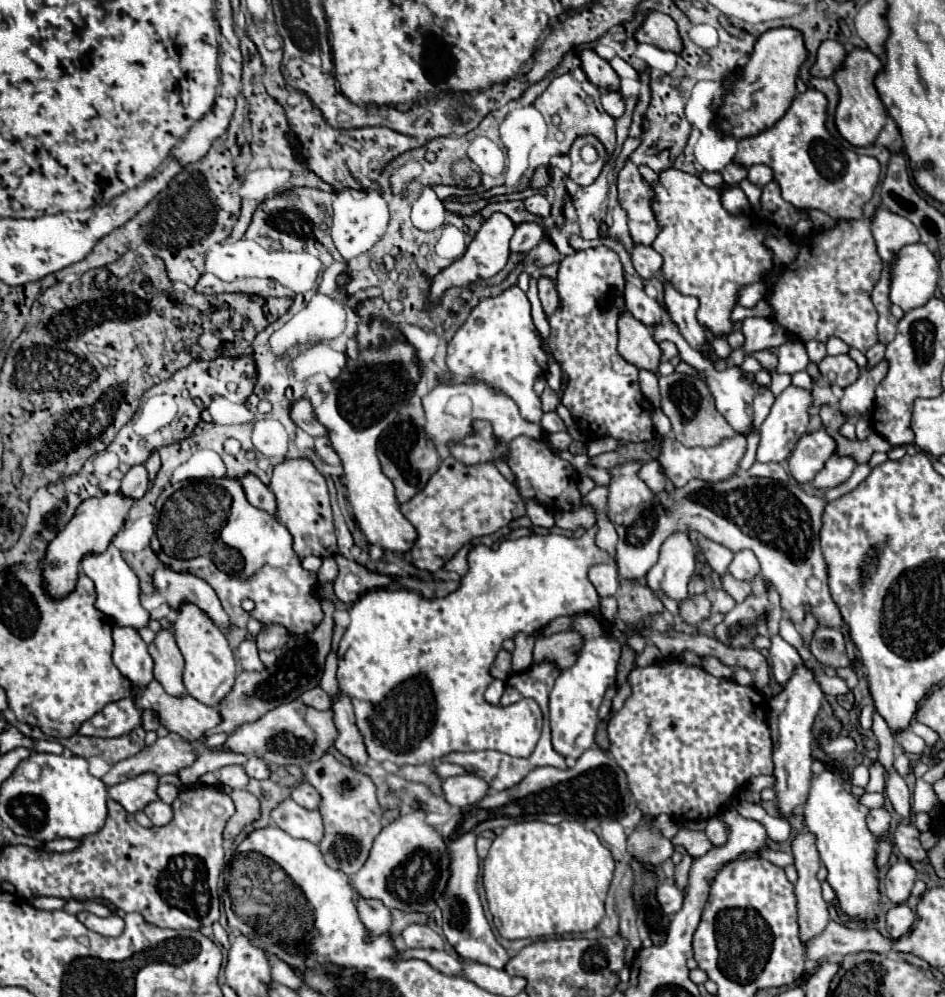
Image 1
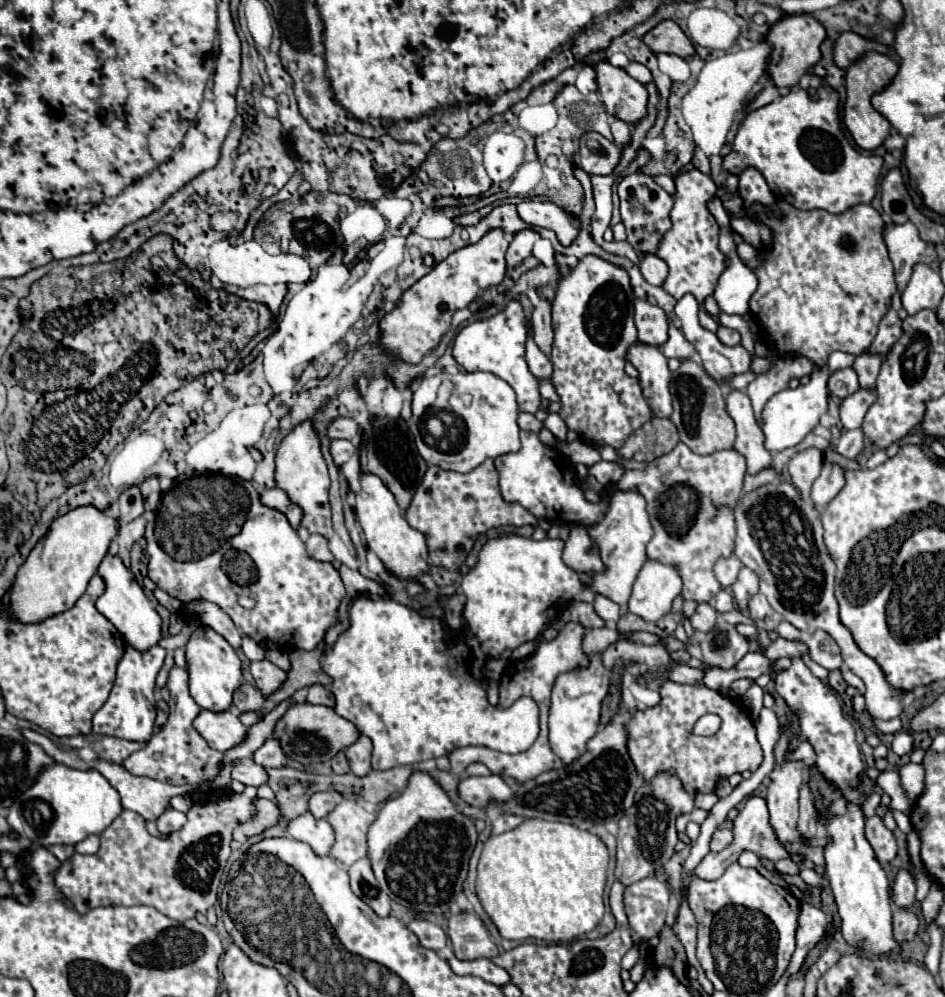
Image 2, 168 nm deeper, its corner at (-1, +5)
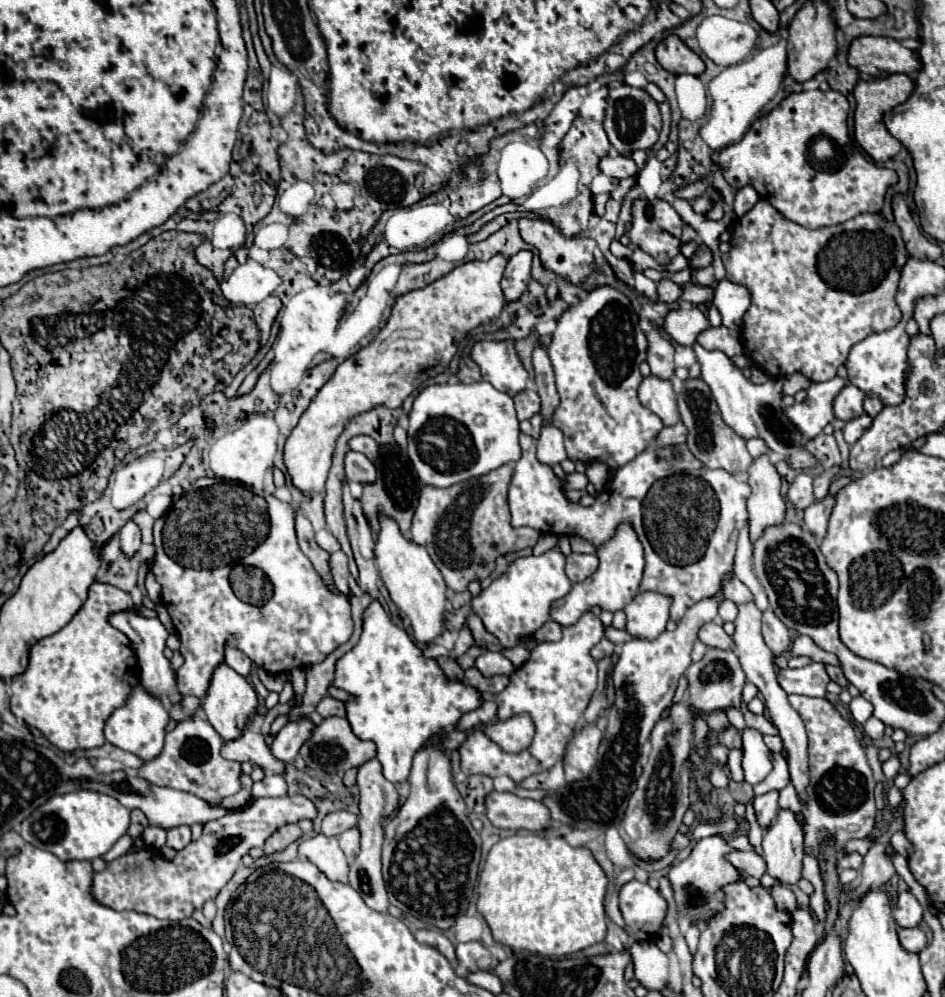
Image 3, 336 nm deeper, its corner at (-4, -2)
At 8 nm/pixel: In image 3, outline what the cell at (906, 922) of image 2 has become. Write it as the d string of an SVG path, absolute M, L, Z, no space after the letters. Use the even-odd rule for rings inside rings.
M899 927L897 933L899 933L901 945L903 945L907 951L911 951L911 953L919 953L919 951L927 945L927 937L925 937L925 933L923 933L919 927L909 927L909 929Z

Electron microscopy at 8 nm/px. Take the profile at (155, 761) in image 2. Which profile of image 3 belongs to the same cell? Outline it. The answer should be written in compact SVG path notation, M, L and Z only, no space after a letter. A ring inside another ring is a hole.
M193 713L189 719L179 721L177 727L165 735L163 751L155 759L143 763L137 769L137 777L159 787L173 787L193 793L205 801L217 801L221 797L235 795L241 789L241 767L237 761L227 761L221 757L221 745L223 741L219 733L207 721L197 717L197 713Z

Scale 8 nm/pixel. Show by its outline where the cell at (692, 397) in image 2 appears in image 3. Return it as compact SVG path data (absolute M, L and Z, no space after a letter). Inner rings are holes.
M687 379L683 391L677 395L677 407L681 421L687 427L687 447L689 451L709 469L725 469L735 475L741 475L753 461L745 447L745 439L739 437L723 419L709 387L701 379Z

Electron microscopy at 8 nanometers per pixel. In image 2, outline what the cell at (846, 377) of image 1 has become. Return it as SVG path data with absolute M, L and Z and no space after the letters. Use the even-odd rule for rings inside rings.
M852 368L838 370L838 372L834 372L834 374L830 376L830 380L828 380L828 390L830 390L830 394L836 396L836 398L840 398L840 400L844 400L846 396L854 394L858 388L860 388L860 386L858 386L858 376L856 376L856 372L854 372Z

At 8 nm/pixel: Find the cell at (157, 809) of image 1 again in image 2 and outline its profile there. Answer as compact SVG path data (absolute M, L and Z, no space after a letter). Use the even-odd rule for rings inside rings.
M166 810L160 818L158 818L158 830L164 834L172 834L174 830L180 830L186 824L186 814L178 812L178 810Z

